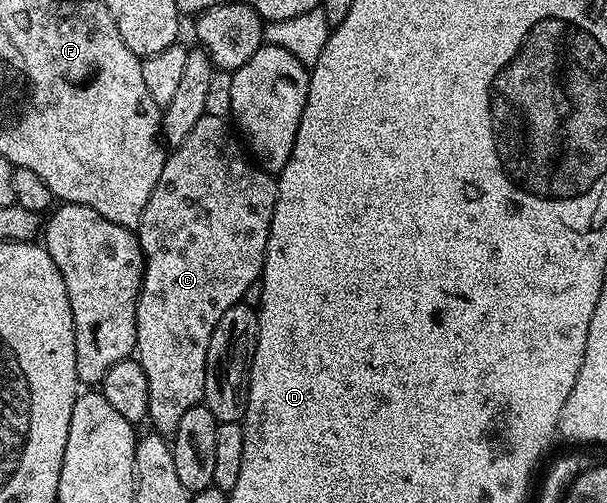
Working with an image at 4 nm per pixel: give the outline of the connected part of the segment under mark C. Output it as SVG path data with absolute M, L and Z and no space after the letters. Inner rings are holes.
M206 113L195 128L191 128L191 136L166 157L159 184L155 184L141 225L135 231L145 253L145 278L141 281L141 295L137 297L135 357L147 376L148 421L153 421L152 429L156 433L166 436L177 431L183 412L202 405L211 332L215 332L215 324L219 324L223 312L244 299L248 286L260 279L265 266L267 236L277 203L277 183L272 173L251 161L228 125L226 119Z

